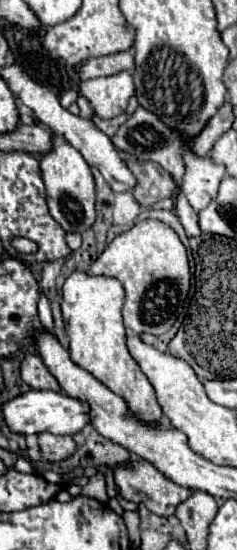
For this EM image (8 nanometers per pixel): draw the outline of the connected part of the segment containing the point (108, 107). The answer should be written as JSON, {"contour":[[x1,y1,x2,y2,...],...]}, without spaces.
{"contour":[[119,72,115,76,81,82,79,90,91,102,95,114,107,120,123,114,129,98,135,94,133,78,129,72]]}

